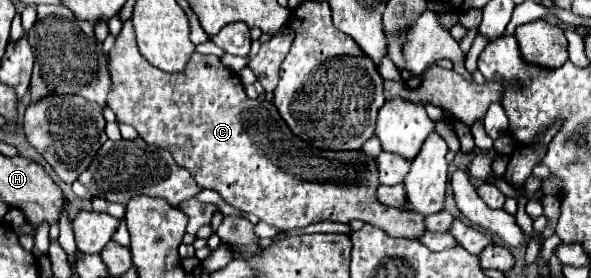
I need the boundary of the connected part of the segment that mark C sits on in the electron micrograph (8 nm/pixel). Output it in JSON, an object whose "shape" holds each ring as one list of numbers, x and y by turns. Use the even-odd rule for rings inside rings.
{"shape":[[127,21,109,51,109,75,111,89,107,105,115,111,119,123,127,123,149,143,167,149,177,165,191,171,201,189,213,189,229,205,257,215,261,221,275,229,307,227,309,223,331,219,349,223,361,219,401,239,419,239,425,233,425,217,417,213,405,213,401,209,385,207,375,199,377,163,361,151,321,151,305,143,291,133,287,123,279,117,277,109,269,101,253,101,245,95,237,73,227,69,217,55,193,53,189,65,181,73,165,73,155,69,137,49,131,21]]}

